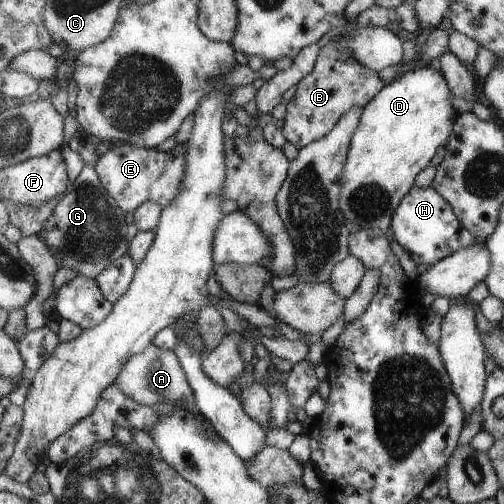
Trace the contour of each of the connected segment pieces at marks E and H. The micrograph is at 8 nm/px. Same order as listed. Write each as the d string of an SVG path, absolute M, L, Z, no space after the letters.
M129 143L113 146L100 157L95 165L105 188L117 199L121 210L133 212L145 201L153 201L161 207L170 204L176 196L185 174L186 148L179 143L167 151L134 147Z
M413 187L400 201L391 220L392 238L407 252L415 265L432 264L449 256L454 250L462 249L477 239L460 223L459 217L449 203L433 187Z

